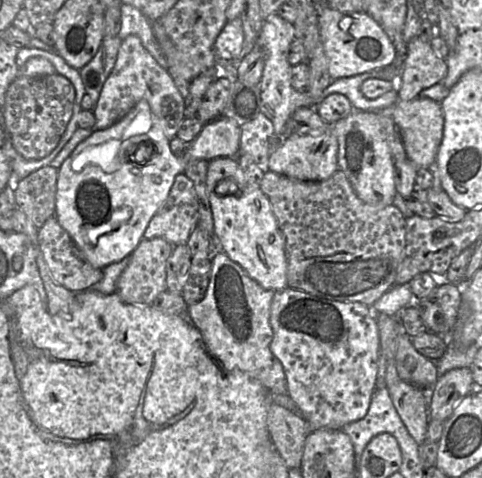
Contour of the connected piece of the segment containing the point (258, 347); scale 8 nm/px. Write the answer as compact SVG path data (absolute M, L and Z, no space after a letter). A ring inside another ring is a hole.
M220 248L211 255L211 263L211 277L205 296L187 307L194 326L224 368L231 373L260 379L274 394L290 397L283 366L270 347L274 335L270 315L275 291L260 286Z

